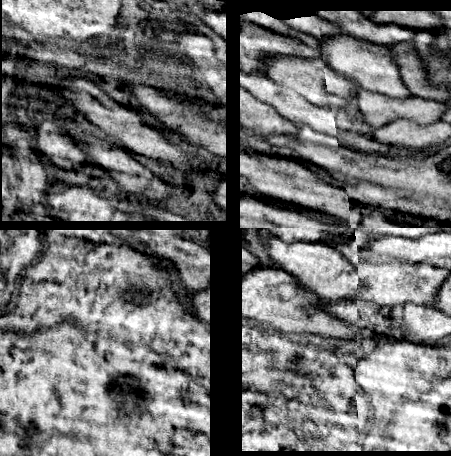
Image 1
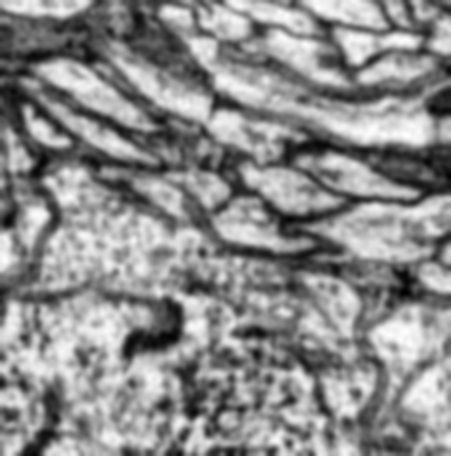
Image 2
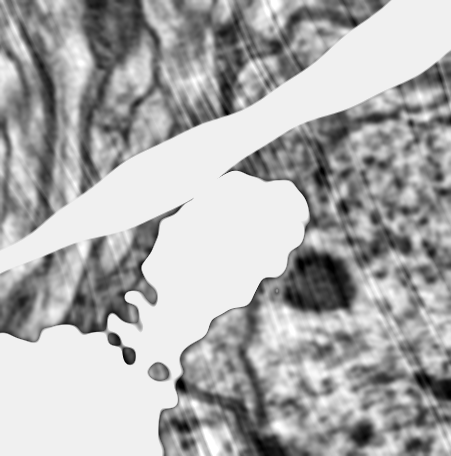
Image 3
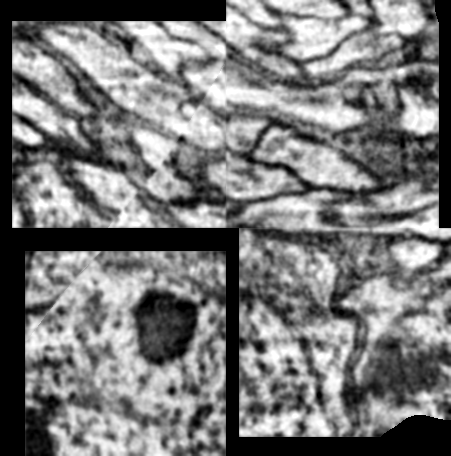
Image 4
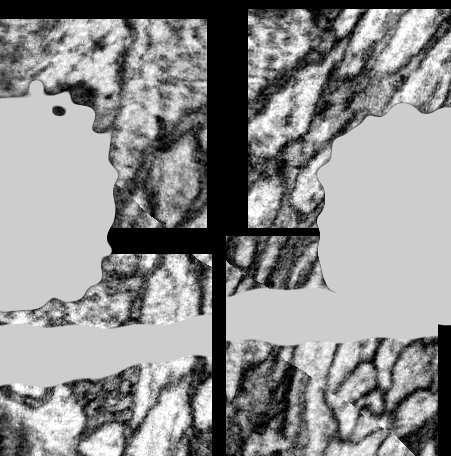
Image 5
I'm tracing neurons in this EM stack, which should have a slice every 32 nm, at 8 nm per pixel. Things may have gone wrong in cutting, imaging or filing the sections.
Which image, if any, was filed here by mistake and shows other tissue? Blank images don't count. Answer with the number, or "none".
none

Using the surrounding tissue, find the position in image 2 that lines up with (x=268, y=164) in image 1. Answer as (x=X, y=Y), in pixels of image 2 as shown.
(x=247, y=74)

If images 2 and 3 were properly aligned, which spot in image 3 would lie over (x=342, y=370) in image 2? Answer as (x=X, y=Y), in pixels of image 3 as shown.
(x=306, y=48)

